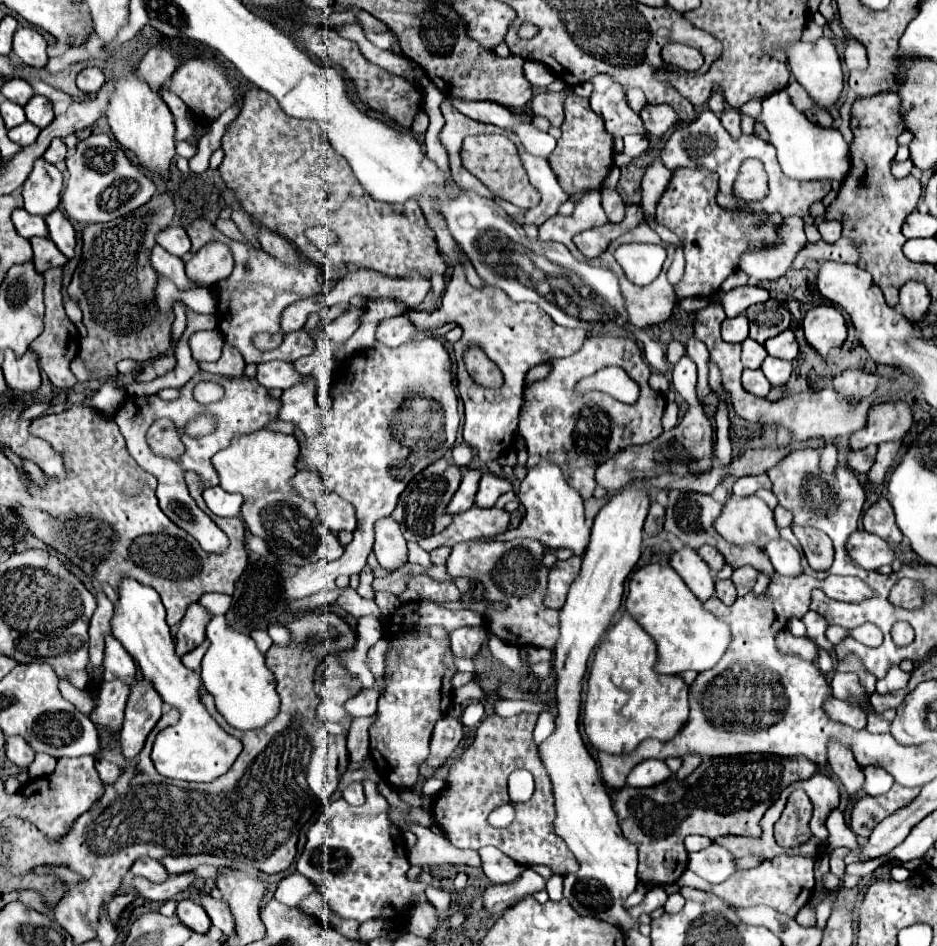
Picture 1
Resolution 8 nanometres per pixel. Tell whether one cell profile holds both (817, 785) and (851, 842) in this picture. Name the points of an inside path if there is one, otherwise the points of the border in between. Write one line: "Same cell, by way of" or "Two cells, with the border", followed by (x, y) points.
Two cells, with the border (820, 850), (819, 845), (828, 837), (828, 831), (826, 828), (827, 817), (831, 814), (831, 811), (833, 811), (833, 809), (838, 808)

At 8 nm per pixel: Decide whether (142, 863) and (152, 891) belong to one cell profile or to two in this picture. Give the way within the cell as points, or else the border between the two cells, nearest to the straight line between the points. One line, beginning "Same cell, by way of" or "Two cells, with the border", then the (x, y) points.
Two cells, with the border (135, 876), (139, 876), (148, 879), (150, 882), (157, 883), (166, 881), (168, 879), (168, 876)

